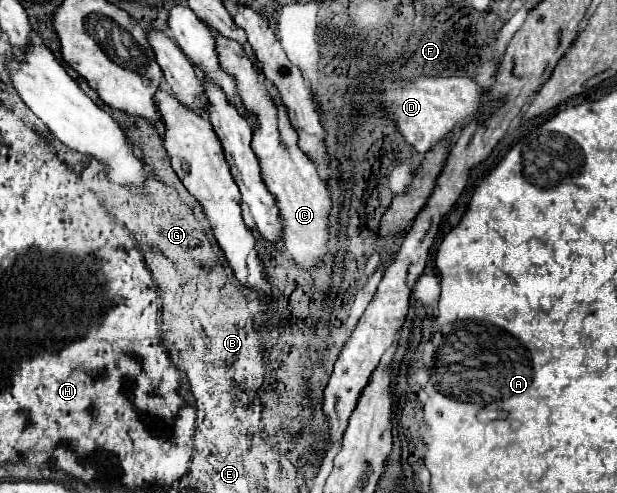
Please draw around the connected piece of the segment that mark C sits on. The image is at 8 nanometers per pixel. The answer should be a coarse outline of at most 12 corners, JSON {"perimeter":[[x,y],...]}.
{"perimeter":[[238,42],[220,64],[258,114],[252,150],[304,270],[326,254],[330,194],[278,90]]}

